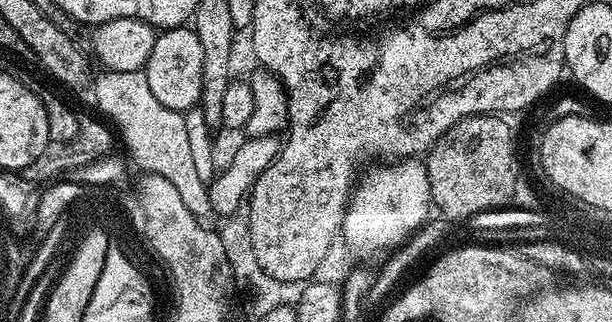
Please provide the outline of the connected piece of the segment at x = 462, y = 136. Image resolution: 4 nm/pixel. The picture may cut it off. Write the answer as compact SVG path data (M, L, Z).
M477 115L459 121L440 136L426 154L433 206L441 218L464 223L469 213L480 211L486 199L509 195L512 191L515 165L512 165L510 138L500 115Z

